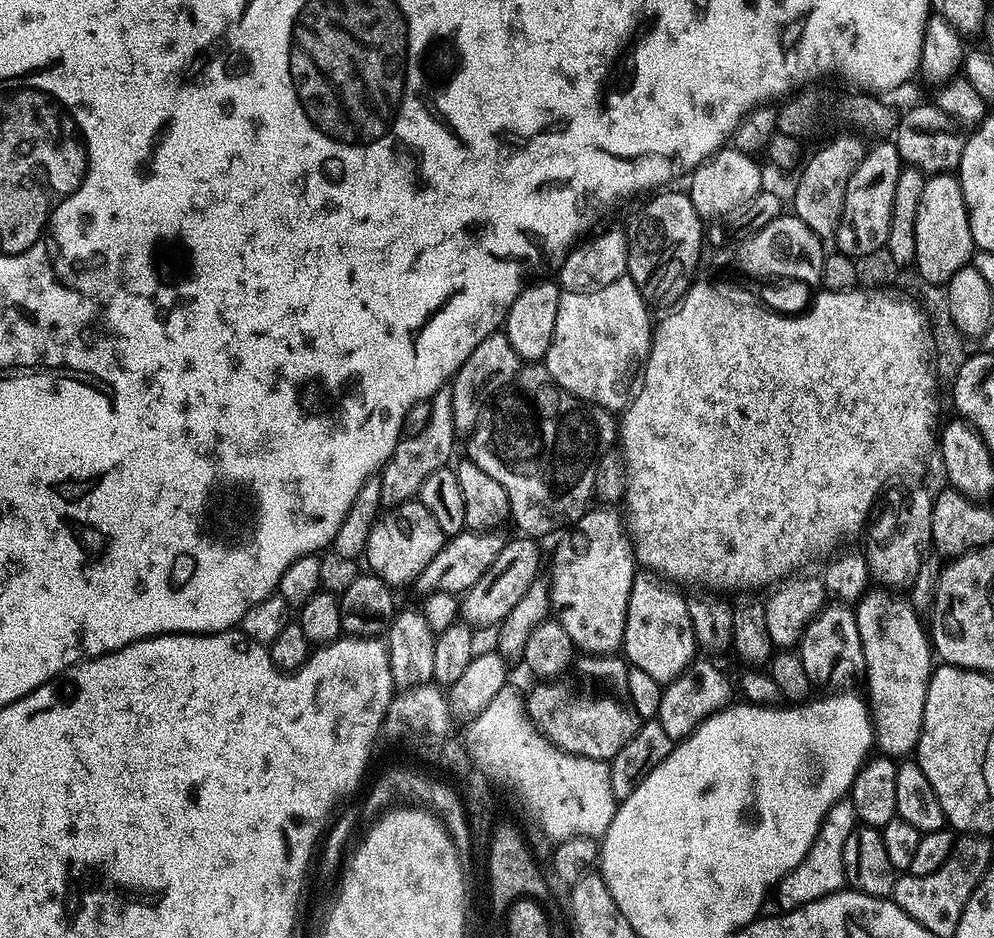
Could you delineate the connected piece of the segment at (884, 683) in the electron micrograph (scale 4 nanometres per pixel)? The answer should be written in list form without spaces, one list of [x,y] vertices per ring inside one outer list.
[[[869,591],[855,605],[856,625],[862,638],[868,704],[872,707],[872,728],[880,747],[877,749],[883,755],[904,758],[915,753],[916,743],[920,741],[928,680],[934,671],[934,652],[925,625],[924,628],[920,625],[917,609],[907,599],[894,600],[890,597],[893,595],[880,592]]]

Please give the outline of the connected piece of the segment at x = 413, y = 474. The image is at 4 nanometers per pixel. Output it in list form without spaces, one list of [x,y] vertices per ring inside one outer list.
[[[433,407],[432,414],[424,430],[412,435],[405,435],[396,444],[382,471],[379,473],[380,480],[380,504],[384,510],[395,510],[399,504],[419,497],[422,482],[434,474],[434,470],[445,467],[452,456],[452,447],[456,444],[458,433],[452,421],[451,407]]]

